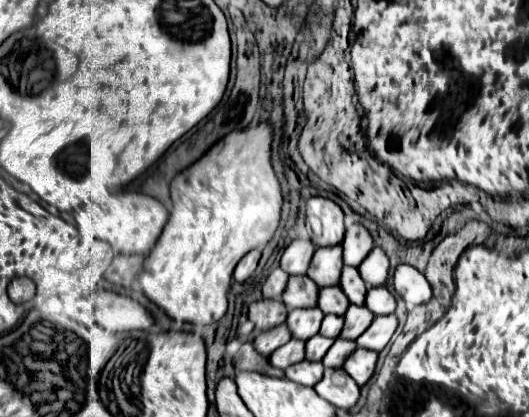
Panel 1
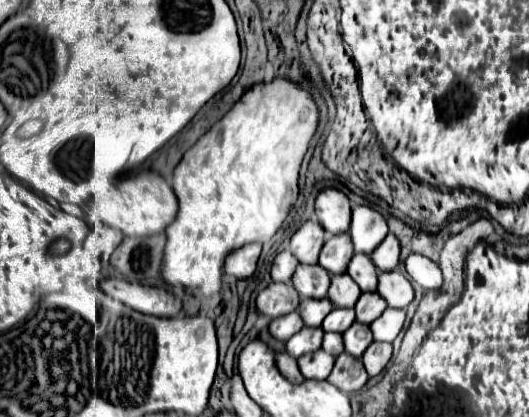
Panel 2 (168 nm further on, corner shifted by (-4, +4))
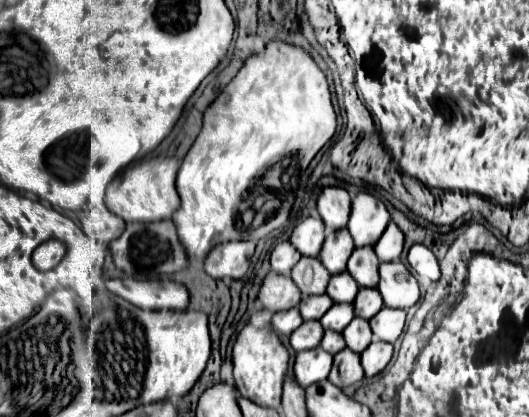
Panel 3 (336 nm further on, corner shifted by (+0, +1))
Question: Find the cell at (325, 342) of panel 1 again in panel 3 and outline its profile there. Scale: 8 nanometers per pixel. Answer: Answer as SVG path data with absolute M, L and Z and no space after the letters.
M326 330L326 332L324 332L324 338L322 338L322 342L320 342L320 346L322 346L326 352L330 352L330 354L338 354L338 352L346 346L346 342L344 342L342 334L332 332L332 330Z

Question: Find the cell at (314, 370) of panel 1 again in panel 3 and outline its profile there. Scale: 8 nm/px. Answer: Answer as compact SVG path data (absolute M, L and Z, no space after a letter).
M320 346L296 354L294 374L302 388L308 388L310 384L324 380L330 368L332 368L332 354L324 352Z

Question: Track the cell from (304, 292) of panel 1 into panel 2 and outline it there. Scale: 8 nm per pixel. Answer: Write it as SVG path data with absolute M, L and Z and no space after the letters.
M298 265L292 277L292 283L302 299L324 299L330 287L330 273L316 265Z

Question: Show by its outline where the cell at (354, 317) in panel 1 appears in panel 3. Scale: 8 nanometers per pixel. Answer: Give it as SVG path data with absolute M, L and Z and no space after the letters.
M360 288L356 300L354 300L354 312L358 318L370 320L372 316L376 316L382 310L382 300L380 300L380 292L376 292L376 288Z

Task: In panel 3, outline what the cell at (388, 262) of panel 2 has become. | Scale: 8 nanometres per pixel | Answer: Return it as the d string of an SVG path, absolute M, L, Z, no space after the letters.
M390 222L382 238L374 244L374 252L380 262L396 262L402 254L402 244L404 244L404 236L400 228L394 222Z

